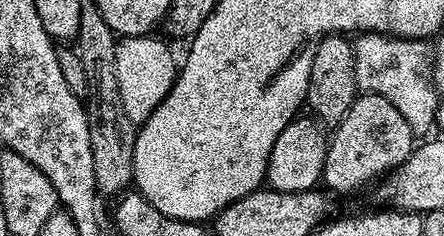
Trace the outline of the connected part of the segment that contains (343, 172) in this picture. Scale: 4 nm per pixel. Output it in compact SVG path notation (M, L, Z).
M360 93L330 135L322 185L332 186L339 194L347 194L351 186L363 186L371 181L374 183L390 174L409 157L412 149L413 135L405 116L401 116L401 112L397 112L397 108L393 108L385 96Z

